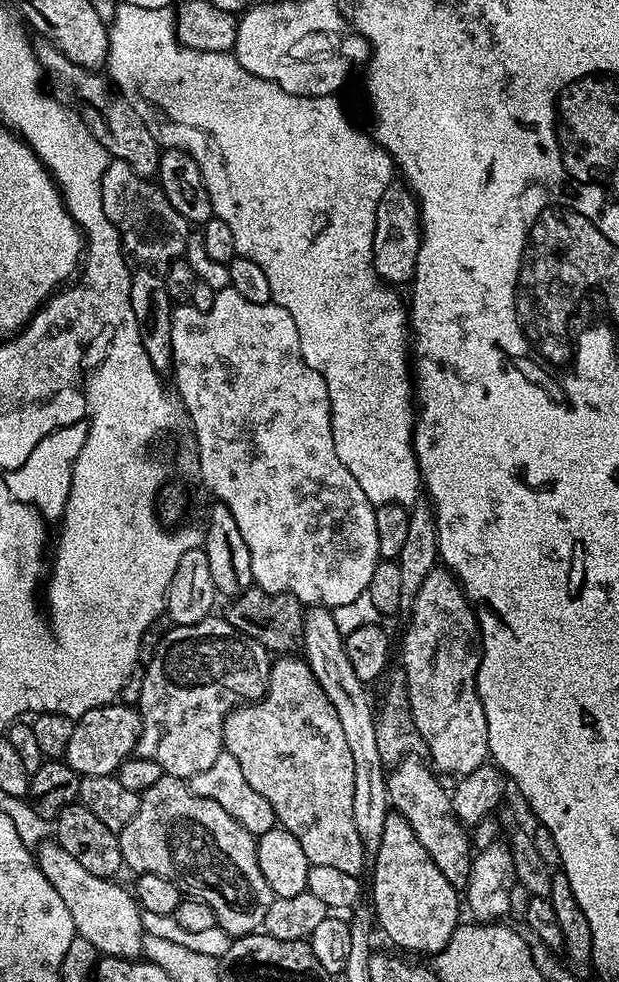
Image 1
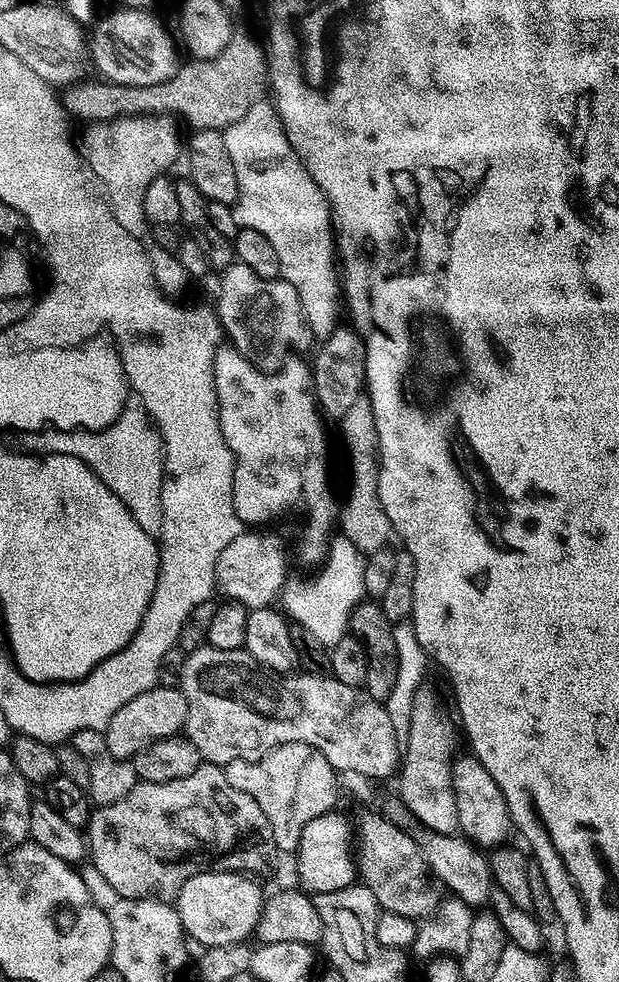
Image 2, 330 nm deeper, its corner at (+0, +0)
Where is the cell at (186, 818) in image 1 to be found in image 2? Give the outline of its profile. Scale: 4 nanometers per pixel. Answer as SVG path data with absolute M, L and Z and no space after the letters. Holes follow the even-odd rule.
M202 762L194 774L178 778L174 782L145 784L138 782L126 798L113 804L97 807L86 829L86 848L90 862L114 886L117 897L126 900L175 901L181 886L193 872L256 872L269 871L274 860L276 844L272 841L272 822L268 815L242 790L234 790L226 782L224 769L219 764Z

